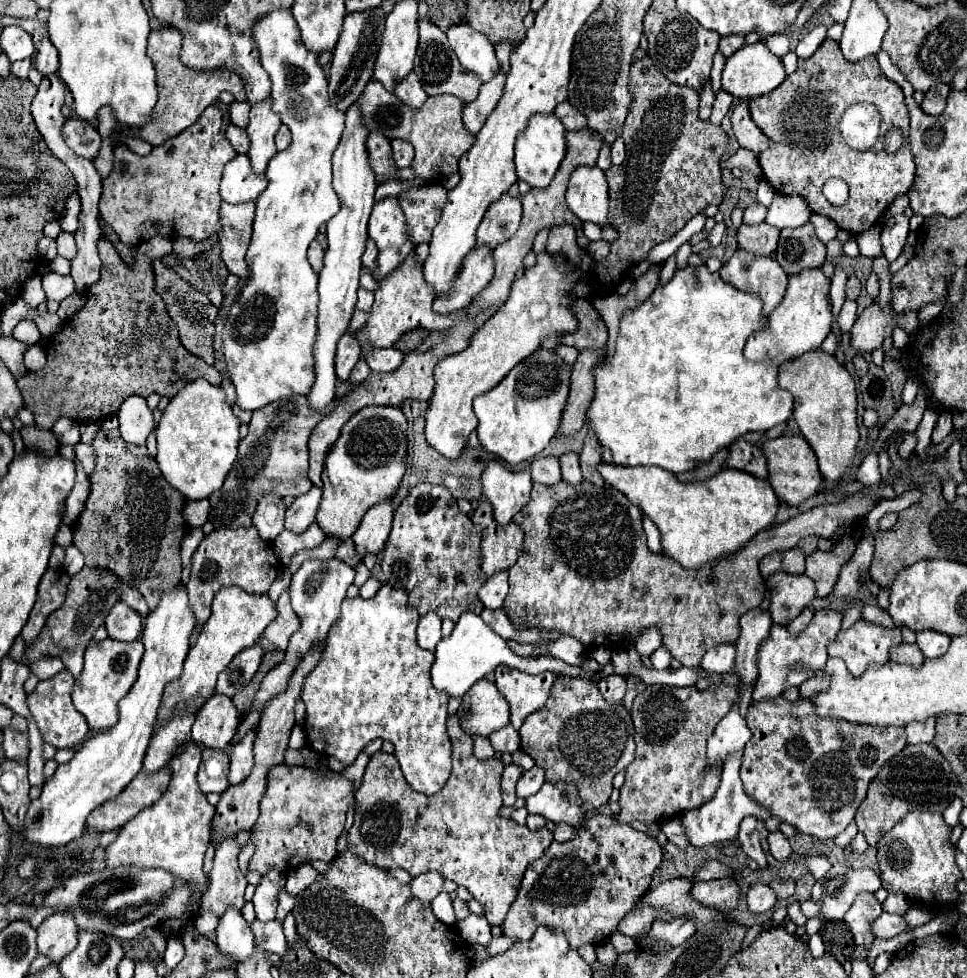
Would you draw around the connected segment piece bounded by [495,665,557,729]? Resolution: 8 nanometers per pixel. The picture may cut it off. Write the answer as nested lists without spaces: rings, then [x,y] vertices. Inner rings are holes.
[[[501,665],[501,669],[495,669],[495,685],[511,705],[511,725],[515,729],[521,727],[525,717],[545,705],[555,677],[557,675],[551,671],[529,675],[505,665]]]

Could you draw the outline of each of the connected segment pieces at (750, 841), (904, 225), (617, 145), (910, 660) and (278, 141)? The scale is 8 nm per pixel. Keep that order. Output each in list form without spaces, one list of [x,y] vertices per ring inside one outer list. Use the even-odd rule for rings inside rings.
[[[745,817],[741,821],[739,843],[741,843],[743,851],[747,853],[747,857],[755,859],[761,869],[767,867],[765,853],[761,849],[761,837],[765,837],[765,835],[767,835],[767,829],[765,829],[765,825],[763,825],[761,819],[757,819],[757,817]]]
[[[895,215],[885,221],[881,231],[881,245],[887,261],[897,259],[907,241],[907,235],[909,235],[909,219],[905,215]]]
[[[619,137],[613,145],[611,145],[611,161],[613,165],[621,165],[625,159],[625,145],[623,145],[623,139]]]
[[[901,643],[901,645],[893,647],[889,651],[889,659],[895,661],[895,663],[905,663],[905,665],[913,665],[913,667],[917,667],[925,661],[919,647],[917,645],[907,645],[907,643]]]
[[[281,125],[281,129],[277,131],[277,137],[275,137],[275,145],[277,145],[277,151],[285,151],[291,143],[291,133],[285,125]]]

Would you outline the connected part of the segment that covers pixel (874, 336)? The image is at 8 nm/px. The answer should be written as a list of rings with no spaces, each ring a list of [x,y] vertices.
[[[869,305],[857,317],[851,329],[851,345],[859,353],[873,353],[875,349],[883,349],[883,341],[893,333],[895,327],[901,327],[905,333],[913,335],[919,329],[917,311],[909,313],[895,313],[891,305]]]

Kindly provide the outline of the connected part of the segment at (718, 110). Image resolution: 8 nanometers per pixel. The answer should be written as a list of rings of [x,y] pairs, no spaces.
[[[721,89],[721,91],[715,95],[713,113],[711,113],[711,117],[709,117],[715,125],[719,125],[719,123],[721,123],[721,119],[725,117],[725,113],[727,113],[727,111],[729,111],[729,107],[731,107],[731,101],[733,101],[733,95],[731,95],[731,93],[727,93],[725,89]]]

